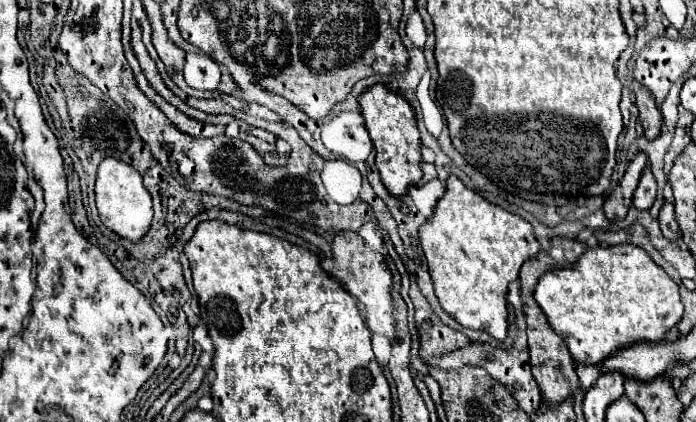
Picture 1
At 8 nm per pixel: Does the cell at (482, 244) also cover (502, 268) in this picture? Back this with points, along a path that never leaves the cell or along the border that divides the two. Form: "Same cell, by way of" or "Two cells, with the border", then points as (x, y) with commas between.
Same cell, by way of (501, 269)

